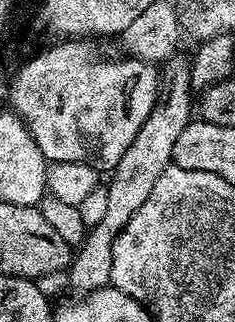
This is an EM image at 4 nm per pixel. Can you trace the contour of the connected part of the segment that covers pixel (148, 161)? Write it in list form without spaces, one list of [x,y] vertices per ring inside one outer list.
[[[177,56],[163,63],[160,70],[160,91],[156,97],[154,108],[146,118],[146,124],[138,128],[138,136],[134,136],[134,144],[126,148],[122,160],[118,160],[116,169],[111,171],[109,182],[106,182],[109,200],[102,220],[94,224],[84,236],[84,243],[73,253],[72,265],[66,271],[68,282],[73,291],[87,292],[101,290],[111,283],[110,264],[113,260],[114,240],[130,224],[130,216],[146,204],[150,191],[158,176],[167,166],[173,165],[172,153],[178,136],[182,136],[182,128],[186,128],[194,118],[194,89],[191,84],[191,61],[187,57]]]

